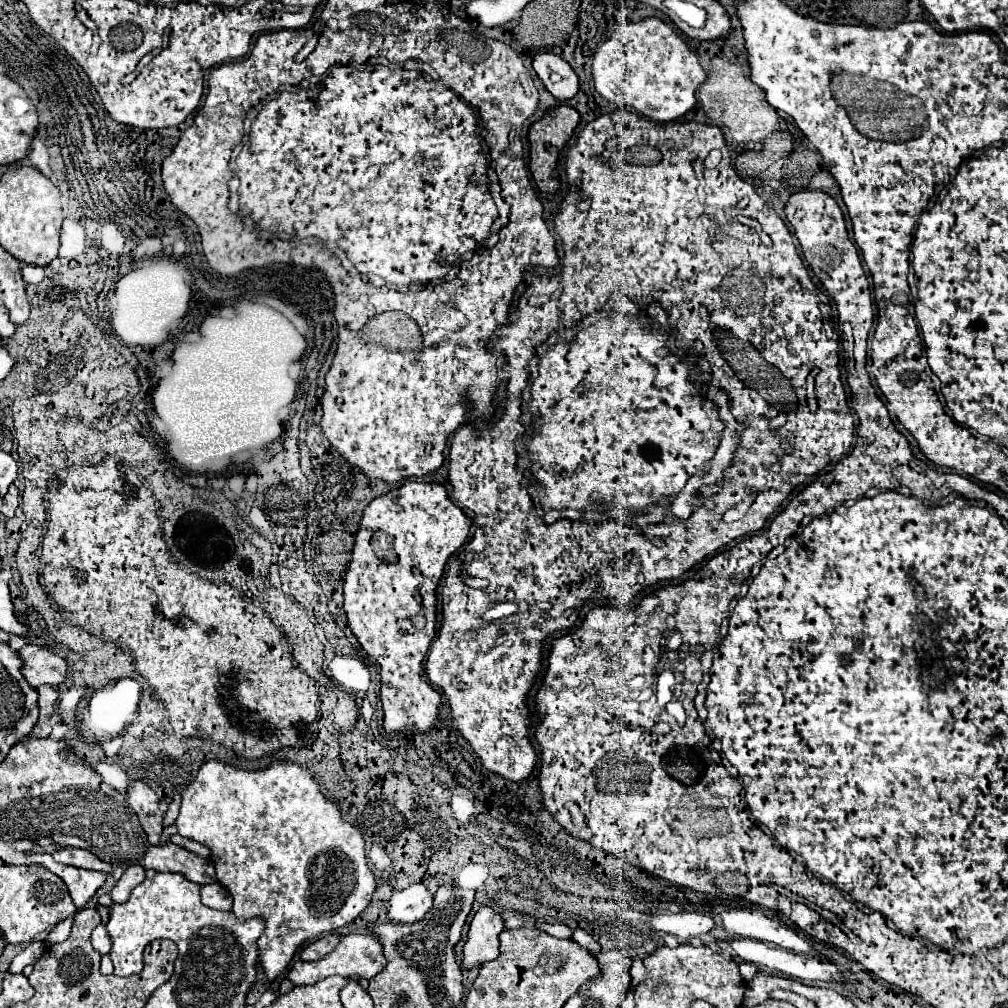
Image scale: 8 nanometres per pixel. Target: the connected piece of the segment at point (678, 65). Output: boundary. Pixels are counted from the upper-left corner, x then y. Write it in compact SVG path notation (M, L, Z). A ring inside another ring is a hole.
M642 18L638 22L620 24L612 36L596 50L592 62L592 81L596 92L602 97L600 104L608 104L602 114L625 108L629 112L642 114L656 122L672 122L684 116L696 104L696 88L706 80L706 72L698 64L696 54L678 36L678 32L660 18Z

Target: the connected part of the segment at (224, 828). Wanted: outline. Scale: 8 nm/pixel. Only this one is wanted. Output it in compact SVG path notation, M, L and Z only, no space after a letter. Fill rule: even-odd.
M220 760L204 762L198 770L196 780L182 792L182 806L180 806L180 816L176 820L176 826L178 826L178 834L182 834L186 838L192 838L200 844L206 844L212 850L212 862L214 862L214 868L216 868L216 878L234 898L234 910L232 912L242 920L260 916L266 922L264 934L258 940L258 962L260 962L260 966L266 974L268 984L274 982L280 974L284 974L290 960L294 958L294 954L298 952L298 948L304 942L318 940L318 936L322 936L324 932L336 932L338 928L342 928L342 926L350 924L354 918L358 918L366 910L366 906L370 904L372 894L376 890L376 876L368 868L368 862L366 862L366 854L364 854L366 842L364 842L362 832L356 830L352 824L348 824L342 818L340 806L336 802L328 800L322 794L318 782L310 776L310 772L306 768L294 764L294 762L274 762L272 766L268 766L264 770L242 770L242 768L236 768L236 766L224 764Z

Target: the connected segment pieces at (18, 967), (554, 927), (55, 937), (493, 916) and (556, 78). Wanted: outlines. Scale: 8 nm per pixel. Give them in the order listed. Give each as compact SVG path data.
M40 940L30 942L30 944L12 960L8 972L10 972L10 974L20 974L20 972L24 970L24 966L34 964L34 960L38 960L38 958L42 956L42 952L44 952L44 942L40 942Z
M536 924L536 928L540 928L542 932L548 932L550 936L556 936L556 938L572 938L572 930L564 924Z
M72 916L70 918L66 918L66 920L62 920L62 922L58 922L50 932L48 932L48 936L46 936L46 946L48 944L58 944L58 942L64 942L68 936L70 936L70 928L72 928Z
M482 906L470 924L468 932L468 942L464 946L464 960L462 968L474 968L478 964L490 962L498 956L498 936L504 930L504 920L502 916L490 908Z
M542 52L532 58L532 68L542 80L544 88L560 102L574 98L578 92L578 76L566 60L552 52Z

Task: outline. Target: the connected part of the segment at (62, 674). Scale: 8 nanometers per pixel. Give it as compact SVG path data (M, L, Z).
M26 644L18 652L24 660L22 674L26 676L26 680L30 680L30 684L34 688L38 688L42 684L50 684L50 686L58 688L60 684L66 682L68 662L62 656L50 652L42 646L36 646L36 644Z

